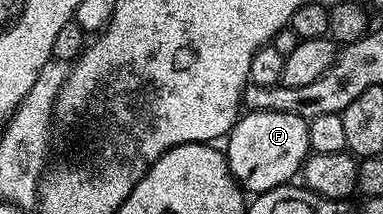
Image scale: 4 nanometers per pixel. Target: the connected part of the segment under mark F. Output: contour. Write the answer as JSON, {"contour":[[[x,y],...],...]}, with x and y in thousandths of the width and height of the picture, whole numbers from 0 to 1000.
{"contour":[[[715,514],[640,519],[595,617],[590,664],[595,771],[627,874],[648,907],[702,897],[770,846],[809,724],[804,565],[778,533]]]}

